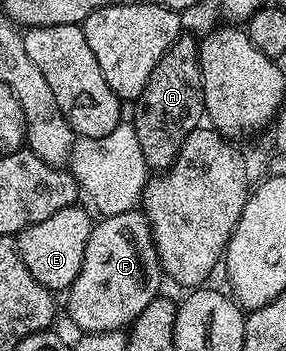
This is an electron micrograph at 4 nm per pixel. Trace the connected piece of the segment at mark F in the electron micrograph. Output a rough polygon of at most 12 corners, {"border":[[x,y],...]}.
{"border":[[144,211],[98,219],[67,289],[82,333],[128,329],[162,291]]}

